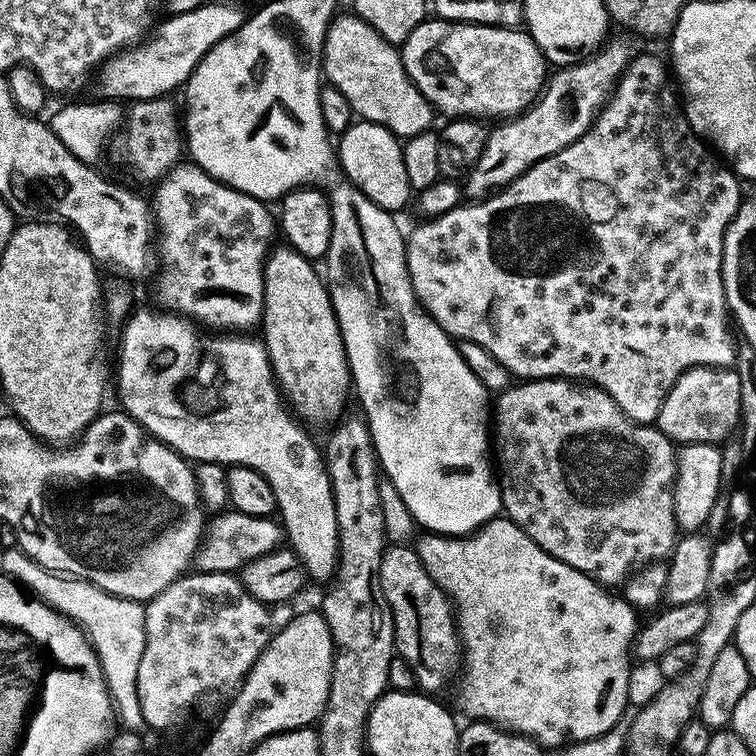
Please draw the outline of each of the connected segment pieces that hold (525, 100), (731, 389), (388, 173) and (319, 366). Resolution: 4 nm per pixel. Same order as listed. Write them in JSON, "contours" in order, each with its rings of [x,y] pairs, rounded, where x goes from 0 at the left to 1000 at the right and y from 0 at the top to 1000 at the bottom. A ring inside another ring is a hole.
{"contours":[[[[567,24],[562,26],[558,34],[553,34],[553,40],[548,40],[548,45],[542,45],[542,50],[532,60],[532,78],[534,81],[534,91],[537,98],[548,108],[548,114],[554,119],[562,130],[571,138],[573,144],[578,149],[582,148],[587,156],[642,156],[640,153],[667,153],[661,156],[681,156],[689,148],[697,148],[710,132],[714,131],[716,122],[720,120],[721,110],[728,99],[728,89],[722,81],[722,70],[714,65],[709,57],[693,40],[679,40],[676,37],[653,37],[643,33],[630,32],[602,32],[594,26],[581,24]]],[[[915,487],[886,516],[881,532],[873,544],[870,565],[881,573],[896,589],[911,587],[946,587],[956,589],[956,582],[968,570],[980,565],[981,508],[978,505],[978,495],[968,487]]],[[[471,161],[448,181],[447,217],[458,231],[459,242],[489,267],[495,267],[512,280],[529,283],[548,259],[542,246],[542,235],[537,235],[537,214],[534,213],[534,190],[516,172],[499,164]]],[[[377,332],[361,339],[358,335],[349,352],[347,454],[354,463],[360,496],[385,544],[403,562],[414,561],[434,569],[456,554],[460,522],[464,525],[468,519],[466,491],[462,489],[452,437],[447,426],[442,426],[444,411],[438,390],[425,361],[418,360],[414,345],[399,336]],[[401,524],[407,529],[423,524],[425,534],[417,540],[410,530],[401,529]]]]}

